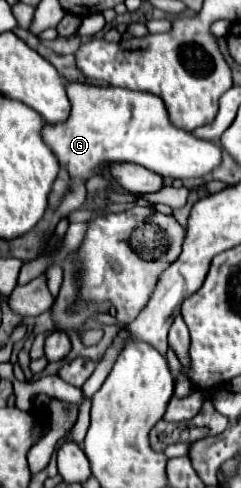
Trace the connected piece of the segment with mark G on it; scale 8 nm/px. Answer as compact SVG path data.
M67 81L65 93L71 103L69 117L57 125L45 123L41 129L43 141L53 149L55 157L67 165L67 173L71 177L71 193L53 213L51 227L57 225L63 215L77 211L85 203L85 179L101 173L103 165L111 161L137 163L161 177L173 179L203 177L221 163L219 147L169 123L165 103L157 95L79 81Z

